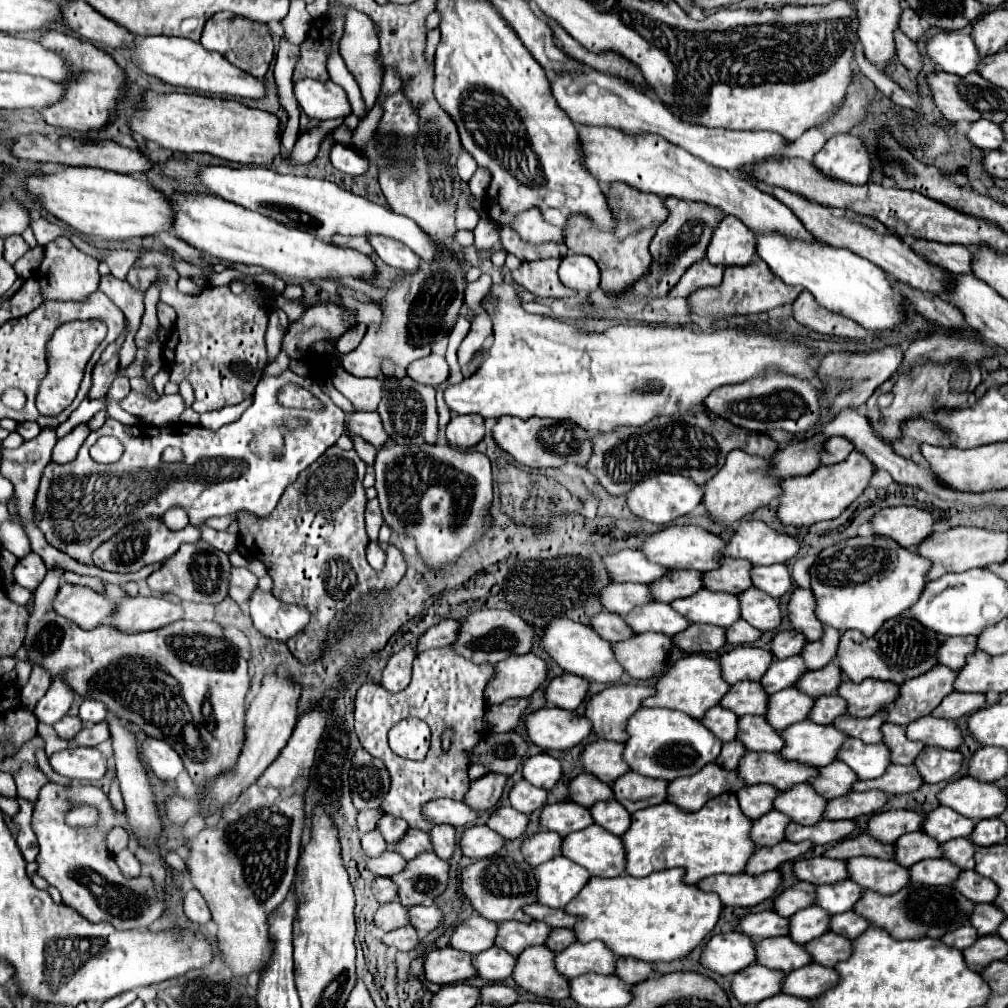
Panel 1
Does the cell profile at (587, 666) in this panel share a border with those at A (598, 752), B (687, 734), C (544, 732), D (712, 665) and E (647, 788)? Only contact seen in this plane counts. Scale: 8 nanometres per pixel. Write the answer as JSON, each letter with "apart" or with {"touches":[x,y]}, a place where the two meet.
{"A":"apart","B":"apart","C":"apart","D":"apart","E":"apart"}

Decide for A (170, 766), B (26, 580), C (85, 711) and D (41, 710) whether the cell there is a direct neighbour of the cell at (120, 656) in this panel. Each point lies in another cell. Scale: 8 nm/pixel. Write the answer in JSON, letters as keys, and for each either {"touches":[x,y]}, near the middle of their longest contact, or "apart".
{"A":{"touches":[170,746]},"B":{"touches":[42,580]},"C":{"touches":[100,702]},"D":{"touches":[65,683]}}

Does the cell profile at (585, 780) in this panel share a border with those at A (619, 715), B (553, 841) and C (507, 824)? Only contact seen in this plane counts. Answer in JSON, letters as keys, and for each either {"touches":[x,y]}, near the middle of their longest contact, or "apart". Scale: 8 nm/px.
{"A":"apart","B":"apart","C":"apart"}

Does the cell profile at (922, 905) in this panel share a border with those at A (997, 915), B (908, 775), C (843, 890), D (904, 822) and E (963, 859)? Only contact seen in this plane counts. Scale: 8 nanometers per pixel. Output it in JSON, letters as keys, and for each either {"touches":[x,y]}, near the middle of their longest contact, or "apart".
{"A":{"touches":[971,913]},"B":"apart","C":{"touches":[858,899]},"D":"apart","E":"apart"}

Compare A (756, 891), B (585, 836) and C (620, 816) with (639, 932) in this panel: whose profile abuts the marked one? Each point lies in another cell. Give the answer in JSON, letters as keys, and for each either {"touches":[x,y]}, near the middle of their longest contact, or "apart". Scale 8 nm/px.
{"A":{"touches":[712,892]},"B":{"touches":[610,877]},"C":"apart"}

